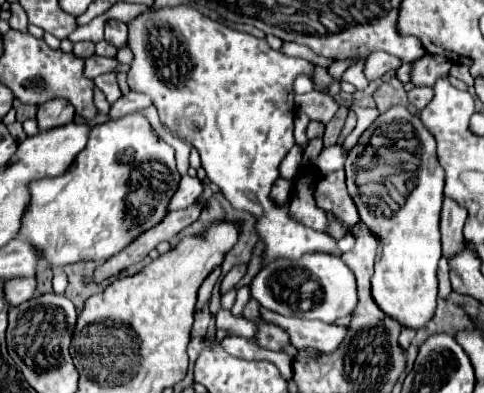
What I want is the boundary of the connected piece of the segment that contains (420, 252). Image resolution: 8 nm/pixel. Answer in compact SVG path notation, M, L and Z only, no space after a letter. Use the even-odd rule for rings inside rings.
M391 107L387 111L393 125L403 123L397 117L405 119L405 131L411 131L411 137L421 147L421 171L417 171L417 183L413 183L413 191L409 191L409 199L405 199L405 207L397 207L393 215L373 215L369 207L365 207L357 183L347 183L347 191L359 209L361 221L375 233L379 239L377 259L375 259L375 275L373 283L373 299L385 315L401 323L403 327L421 329L433 319L437 307L437 261L441 257L441 235L439 235L439 213L443 201L443 169L439 167L435 155L435 139L421 125L419 117L407 113L405 107Z

